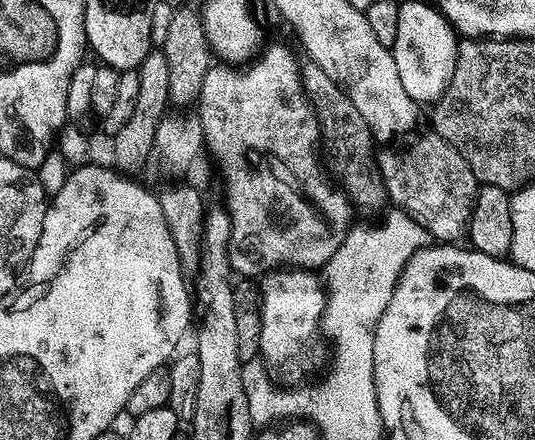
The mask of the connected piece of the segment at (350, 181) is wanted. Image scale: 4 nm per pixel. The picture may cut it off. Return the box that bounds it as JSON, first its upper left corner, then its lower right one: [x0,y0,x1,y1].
[302,62,386,208]

